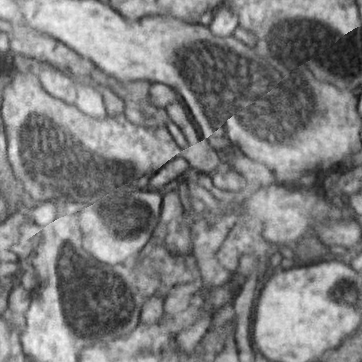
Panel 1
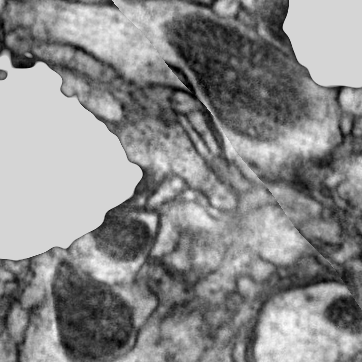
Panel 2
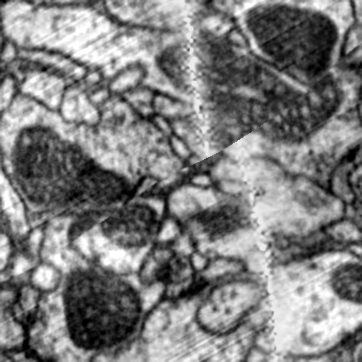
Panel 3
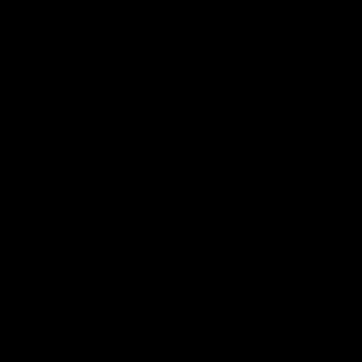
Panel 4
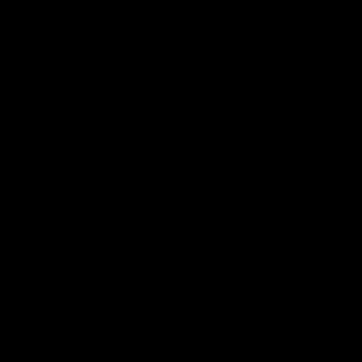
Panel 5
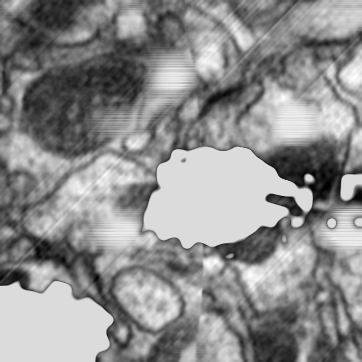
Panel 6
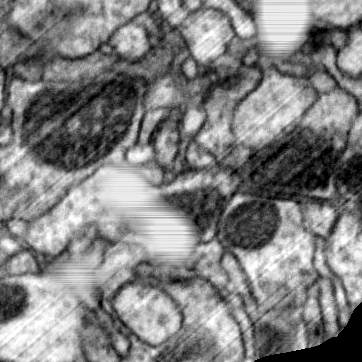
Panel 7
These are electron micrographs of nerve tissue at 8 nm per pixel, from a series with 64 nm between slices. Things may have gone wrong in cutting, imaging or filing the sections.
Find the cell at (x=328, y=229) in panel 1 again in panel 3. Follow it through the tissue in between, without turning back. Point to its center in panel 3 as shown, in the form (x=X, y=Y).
(x=345, y=232)

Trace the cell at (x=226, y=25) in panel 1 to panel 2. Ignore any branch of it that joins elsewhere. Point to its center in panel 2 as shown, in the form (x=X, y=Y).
(x=226, y=6)

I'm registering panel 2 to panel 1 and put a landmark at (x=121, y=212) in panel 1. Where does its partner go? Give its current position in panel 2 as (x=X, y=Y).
(x=119, y=231)

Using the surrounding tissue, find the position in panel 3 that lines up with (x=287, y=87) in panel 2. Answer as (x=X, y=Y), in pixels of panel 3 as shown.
(x=280, y=102)

